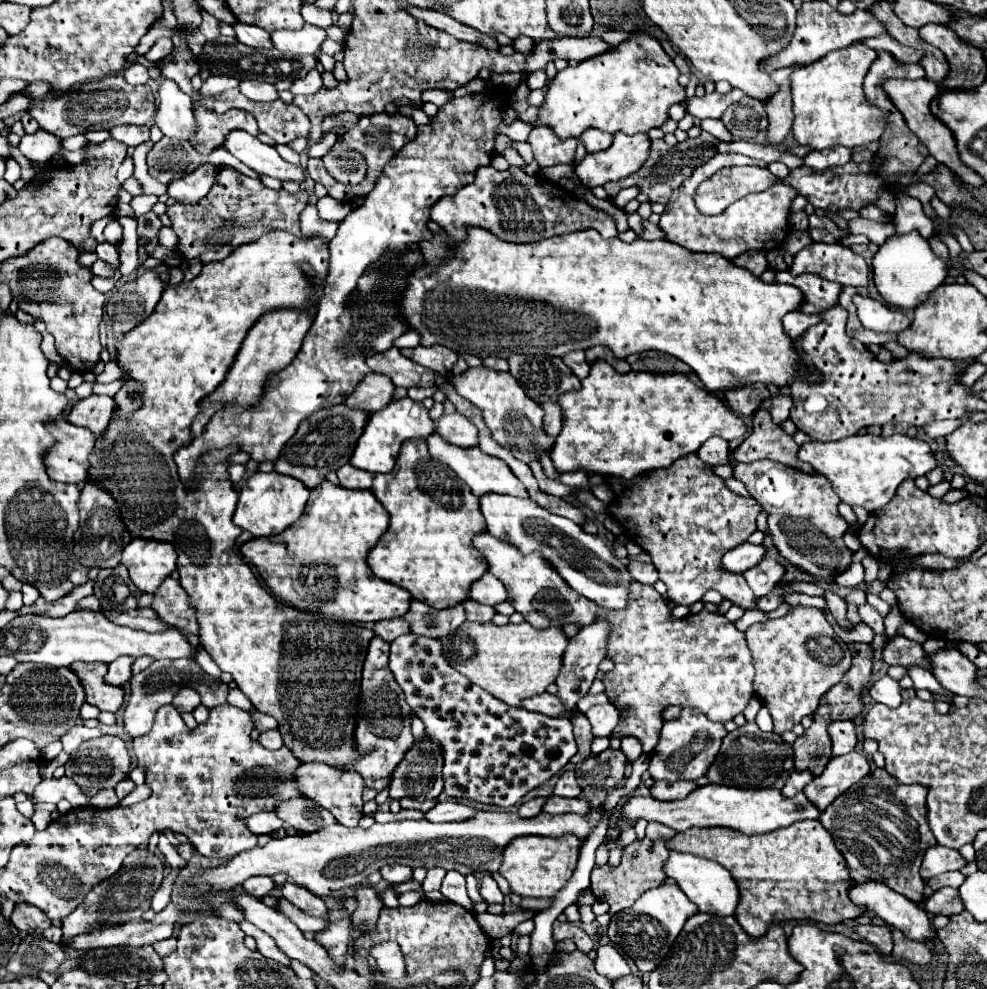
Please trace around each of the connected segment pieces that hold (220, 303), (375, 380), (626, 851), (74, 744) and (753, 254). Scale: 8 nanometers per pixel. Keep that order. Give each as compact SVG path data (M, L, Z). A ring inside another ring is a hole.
M270 231L266 235L262 235L258 241L254 243L248 243L248 245L240 245L238 249L234 249L226 259L222 261L216 261L216 263L206 263L200 271L198 277L194 277L192 281L182 281L180 285L176 287L166 287L164 293L162 293L162 299L158 301L158 307L154 309L154 315L150 315L150 319L146 319L146 323L142 323L142 327L134 327L134 331L130 331L130 335L124 335L120 341L118 341L118 361L120 361L120 367L132 377L132 379L138 379L144 383L144 405L142 409L138 409L136 413L132 413L130 417L114 417L106 429L106 433L98 439L96 447L94 447L94 455L90 457L92 461L92 467L90 467L90 481L96 481L100 483L100 487L106 487L120 503L120 511L122 511L122 519L126 523L126 527L130 529L130 533L134 537L142 537L142 539L156 539L156 541L168 541L168 543L174 543L176 551L178 551L178 557L180 557L180 563L178 563L178 571L180 571L180 583L184 587L184 591L190 595L190 601L194 603L196 611L198 611L198 623L200 623L200 639L202 639L202 647L208 651L208 655L212 657L212 661L226 673L230 673L238 685L238 689L252 701L252 705L258 709L258 711L266 711L268 715L272 715L276 721L278 721L278 731L282 733L284 737L284 745L294 753L296 759L300 759L302 763L326 763L326 765L334 765L334 767L346 767L346 765L352 765L354 761L362 759L362 753L356 749L356 739L354 739L354 729L356 729L356 713L358 713L358 695L360 695L360 687L358 683L352 683L348 677L350 673L354 671L362 671L362 663L364 663L364 655L366 655L366 649L368 649L368 643L370 639L374 637L372 629L368 627L360 627L360 625L354 625L354 623L344 623L344 621L334 621L334 619L328 619L328 617L320 617L320 615L314 615L314 613L306 613L306 611L300 611L300 609L294 609L294 607L286 607L282 605L274 595L270 595L262 585L260 581L254 577L250 565L246 565L236 551L236 537L242 533L242 529L238 525L234 525L232 521L232 515L234 515L234 509L236 509L236 491L232 487L232 483L228 481L228 473L226 473L226 459L228 455L233 455L238 450L235 447L230 449L215 449L205 453L200 457L198 461L198 469L196 469L196 477L200 477L200 485L194 493L186 493L186 487L190 487L190 483L182 483L178 479L178 473L176 473L176 467L174 467L174 459L172 455L176 453L176 449L180 447L186 447L190 441L191 425L194 417L198 415L198 403L202 397L210 395L216 391L216 387L226 379L226 373L230 371L236 355L238 355L238 349L242 347L242 341L246 339L248 331L252 329L252 325L268 311L276 311L276 309L296 309L296 311L308 311L310 305L314 305L322 293L322 287L324 287L324 279L326 279L326 273L328 273L328 243L322 239L322 237L294 237L292 233L286 233L286 231ZM300 261L306 261L312 265L314 273L316 273L316 285L308 279L308 275L300 269ZM300 659L324 659L328 661L328 667L330 671L322 669L322 671L316 671L318 677L316 677L316 685L314 685L314 677L310 675L310 681L312 683L294 683L294 679L290 679L290 675L286 675L286 671L292 671L292 665L306 665L306 661L300 661ZM318 729L324 733L322 737L318 737ZM308 735L314 735L316 739L310 741Z
M368 373L344 405L350 409L360 409L370 413L382 409L392 399L392 393L394 393L394 383L388 379L388 375Z
M648 823L646 837L642 841L636 839L636 841L632 841L630 845L626 845L622 849L622 861L620 861L618 867L602 865L602 867L596 867L592 871L590 891L594 893L594 897L598 901L608 903L610 905L610 913L618 913L618 911L624 911L624 909L632 907L632 903L644 891L662 885L664 879L666 879L666 873L662 871L662 863L666 861L666 855L668 855L666 841L670 837L674 837L674 835L676 835L676 831L670 831L670 829L662 827L662 823Z
M76 725L72 727L66 735L62 735L62 745L64 745L64 751L66 753L74 753L84 741L88 739L96 739L96 737L102 737L102 731L96 727L96 729L88 729L84 725Z
M746 251L738 257L732 259L738 267L744 267L748 269L752 275L762 275L766 269L768 269L768 263L766 263L766 253L764 251Z

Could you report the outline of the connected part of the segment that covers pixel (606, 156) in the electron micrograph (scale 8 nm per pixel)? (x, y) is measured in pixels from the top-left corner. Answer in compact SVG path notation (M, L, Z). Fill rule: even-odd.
M614 133L612 145L606 151L588 153L580 163L574 165L574 173L582 185L590 189L608 181L620 181L622 177L638 171L638 167L646 161L648 147L650 139L646 133Z

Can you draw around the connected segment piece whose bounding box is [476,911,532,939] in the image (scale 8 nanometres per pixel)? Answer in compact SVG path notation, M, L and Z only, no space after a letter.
M516 911L516 913L502 913L502 915L490 915L490 913L476 915L478 923L484 927L486 935L490 935L492 939L500 939L500 937L512 933L518 923L522 923L524 919L530 919L530 917L532 917L532 911Z

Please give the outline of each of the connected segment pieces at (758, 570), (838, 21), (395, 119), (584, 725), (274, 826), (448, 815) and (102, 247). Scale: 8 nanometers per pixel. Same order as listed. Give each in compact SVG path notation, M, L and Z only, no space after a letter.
M764 559L756 567L750 567L748 571L742 573L742 577L748 581L748 585L758 597L768 595L772 587L776 587L782 581L782 575L784 567L774 559Z
M810 1L810 3L802 3L802 7L798 9L798 21L796 21L796 31L792 41L788 43L786 49L782 49L776 55L770 55L766 59L762 59L760 69L764 73L772 73L780 67L794 67L794 65L808 65L812 61L822 59L826 53L834 51L834 49L844 49L856 41L862 41L866 37L878 37L886 33L886 29L882 27L882 23L878 23L870 11L862 11L856 9L850 15L840 13L838 9L830 7L828 1Z
M380 113L380 115L370 115L370 117L368 117L368 115L362 115L362 117L356 121L356 125L354 125L352 129L348 129L348 131L344 131L344 133L338 135L338 141L344 141L350 149L358 151L358 153L366 159L366 163L368 163L366 179L364 179L362 183L358 183L358 185L344 185L344 183L336 181L332 175L328 175L328 171L326 171L322 159L308 159L308 175L310 175L314 181L322 183L322 185L328 189L328 195L330 195L330 197L334 197L334 199L338 199L338 201L344 201L344 203L350 203L350 201L354 201L356 197L366 197L366 195L374 189L376 179L380 177L384 165L386 165L406 143L410 143L414 137L416 137L416 125L412 123L410 117L404 117L404 115L400 115L400 113L396 113L396 115Z
M580 711L574 715L572 725L574 725L574 737L576 737L576 743L578 743L578 753L570 761L580 763L590 755L590 743L594 739L594 735L590 731L590 723L588 723L586 715L582 715Z
M258 813L258 815L252 815L250 819L246 819L246 825L250 827L252 833L256 835L262 835L262 833L274 833L278 831L280 827L284 827L284 821L272 813Z
M444 799L438 801L424 817L434 821L434 823L446 823L446 821L466 821L474 817L478 811L472 809L470 805L456 801L456 799Z
M100 243L100 245L96 247L96 253L98 253L98 257L100 257L102 261L118 267L118 249L116 249L114 245L110 245L110 243Z

